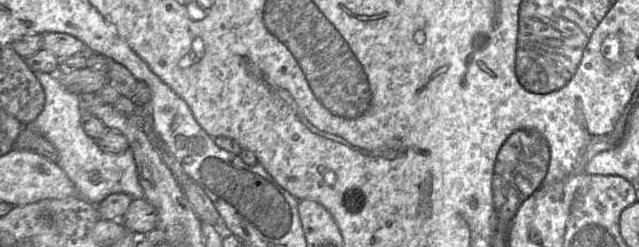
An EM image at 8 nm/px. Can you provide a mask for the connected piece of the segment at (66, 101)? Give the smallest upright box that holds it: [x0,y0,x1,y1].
[24,72,145,205]

